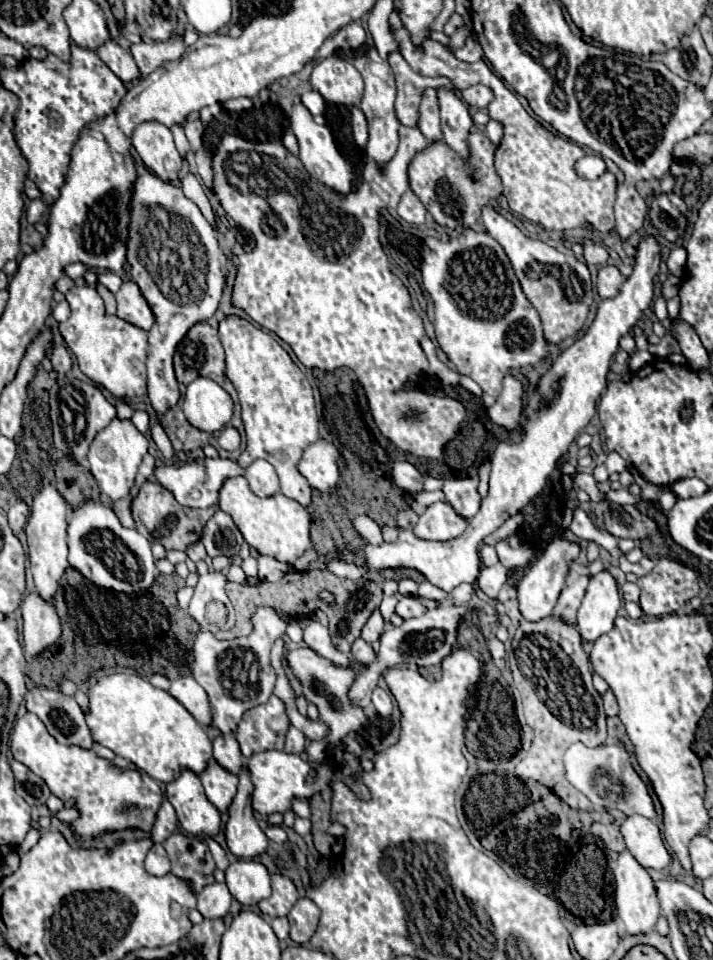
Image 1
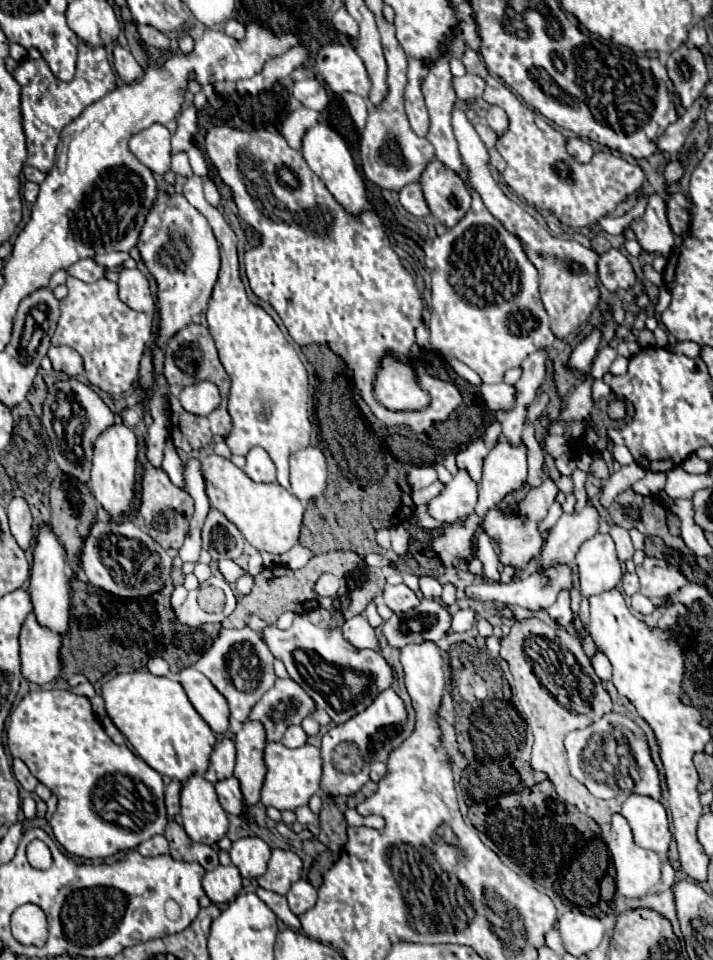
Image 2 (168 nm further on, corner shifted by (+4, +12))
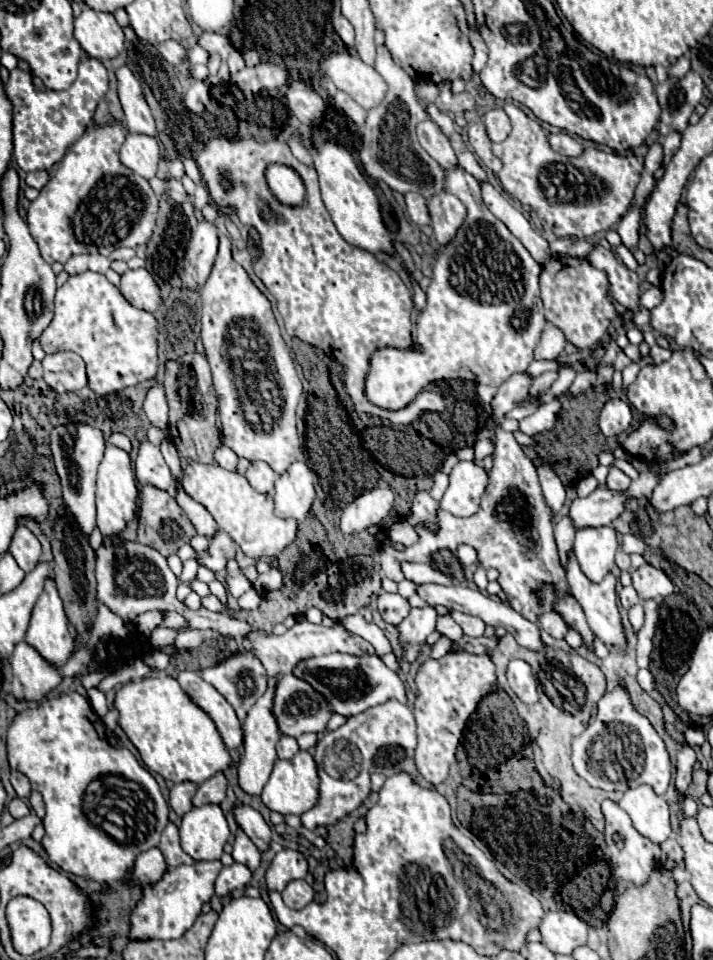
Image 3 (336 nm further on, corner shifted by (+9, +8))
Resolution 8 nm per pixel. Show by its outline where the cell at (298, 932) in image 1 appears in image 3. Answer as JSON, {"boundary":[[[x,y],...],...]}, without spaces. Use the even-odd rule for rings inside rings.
{"boundary":[[[296,880],[296,882],[290,882],[284,892],[282,892],[282,898],[284,898],[284,904],[292,910],[300,910],[304,908],[306,904],[312,902],[312,896],[314,896],[314,890],[308,886],[308,882],[304,880]]]}

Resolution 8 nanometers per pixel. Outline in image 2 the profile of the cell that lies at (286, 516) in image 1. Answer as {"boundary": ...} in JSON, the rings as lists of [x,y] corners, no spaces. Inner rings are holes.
{"boundary":[[[217,454],[205,456],[201,460],[201,470],[211,506],[225,514],[225,518],[239,528],[239,532],[253,548],[271,554],[283,554],[299,542],[303,504],[281,484],[257,484],[231,460]]]}

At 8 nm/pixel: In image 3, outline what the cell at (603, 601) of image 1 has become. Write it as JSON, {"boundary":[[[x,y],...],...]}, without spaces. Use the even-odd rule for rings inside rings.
{"boundary":[[[610,526],[584,528],[576,532],[574,554],[578,566],[594,584],[602,582],[602,578],[612,572],[612,566],[616,566],[614,564],[616,548],[618,548],[616,530]]]}

